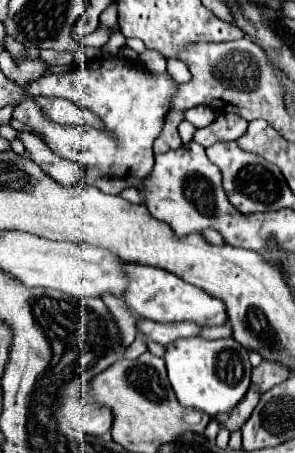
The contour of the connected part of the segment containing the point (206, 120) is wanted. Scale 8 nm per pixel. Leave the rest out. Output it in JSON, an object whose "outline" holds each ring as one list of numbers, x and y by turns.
{"outline":[[192,107,184,113,184,119,196,127,206,127,216,119,216,113,210,107]]}

